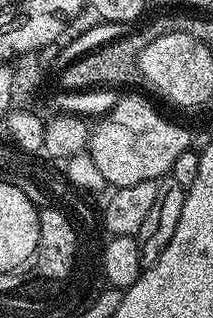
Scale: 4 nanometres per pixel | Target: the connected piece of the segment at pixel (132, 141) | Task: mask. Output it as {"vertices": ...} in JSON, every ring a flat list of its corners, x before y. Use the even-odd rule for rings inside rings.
{"vertices":[[122,95,117,105,92,125,88,146,106,185,122,188,144,180,160,181,164,172,172,173,175,158,190,151,191,132,189,136,187,129,160,116,143,97]]}

